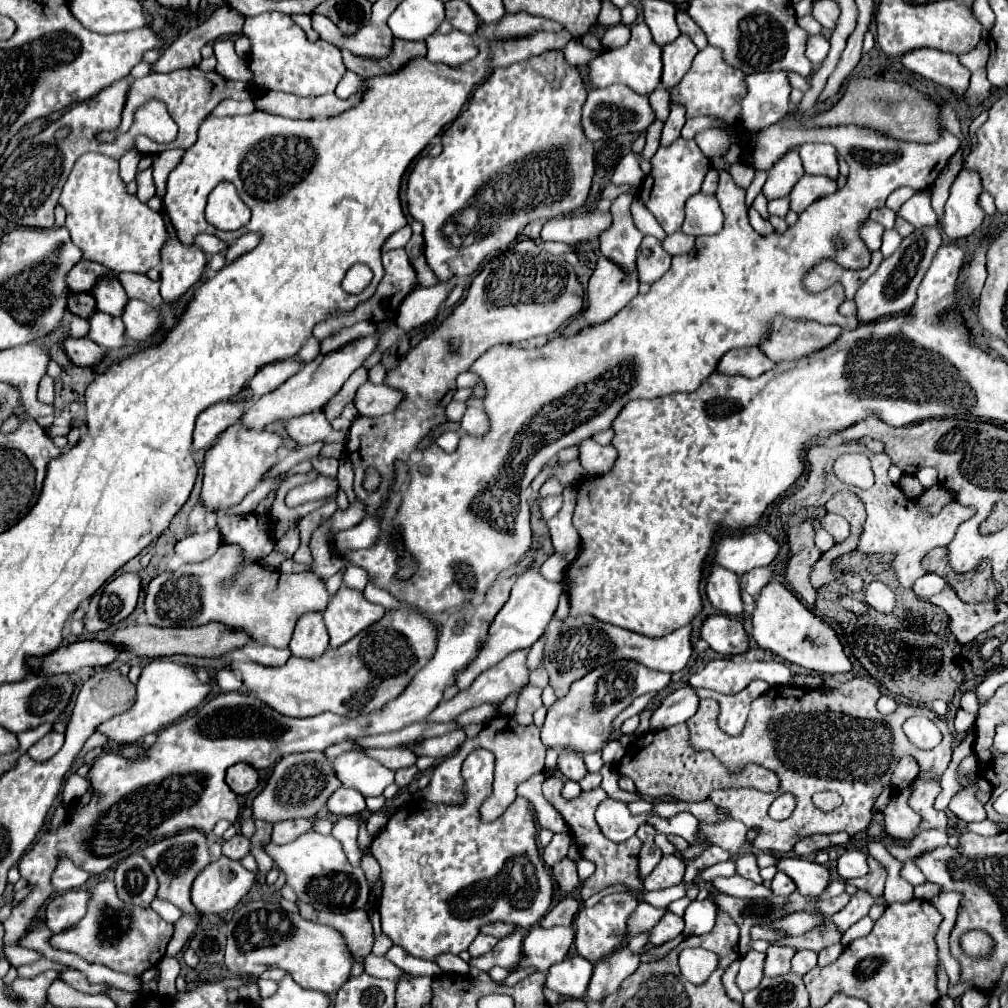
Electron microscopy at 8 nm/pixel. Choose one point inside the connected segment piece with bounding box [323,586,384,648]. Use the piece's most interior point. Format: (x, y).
(348, 613)

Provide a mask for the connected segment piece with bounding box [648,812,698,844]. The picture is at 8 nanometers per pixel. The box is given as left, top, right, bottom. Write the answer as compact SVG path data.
M682 812L682 814L676 814L674 818L658 818L656 814L652 814L648 818L648 824L656 826L658 832L662 834L678 834L682 836L688 844L694 844L698 840L698 820L688 814L688 812Z

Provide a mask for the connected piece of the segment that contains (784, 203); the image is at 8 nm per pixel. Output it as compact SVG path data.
M786 196L784 198L771 200L768 202L767 207L771 215L784 218L790 210L789 198Z

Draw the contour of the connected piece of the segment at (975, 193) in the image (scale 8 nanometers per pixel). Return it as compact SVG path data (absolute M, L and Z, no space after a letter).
M962 168L958 174L958 192L950 192L946 202L946 216L939 223L948 240L968 238L984 222L978 198L982 194L982 182L976 170Z

